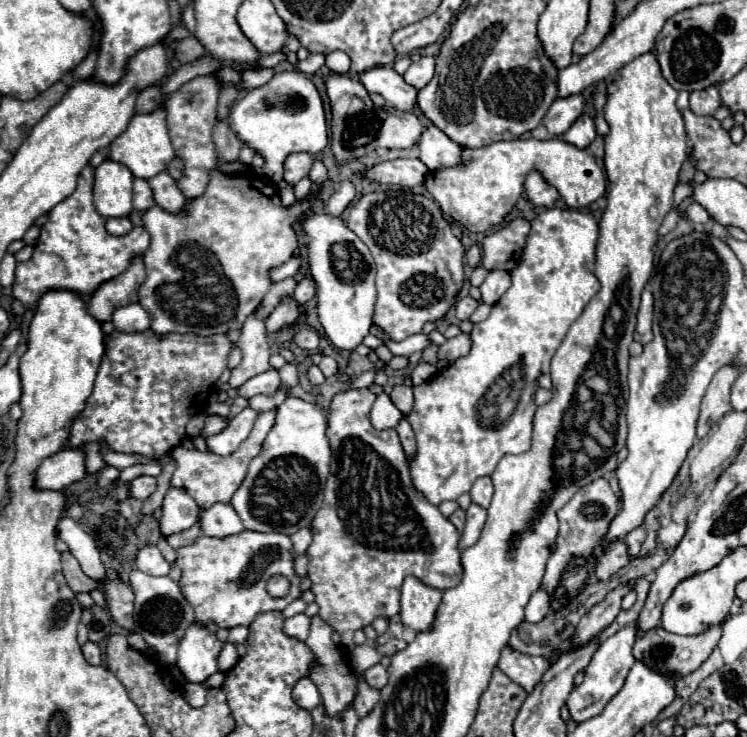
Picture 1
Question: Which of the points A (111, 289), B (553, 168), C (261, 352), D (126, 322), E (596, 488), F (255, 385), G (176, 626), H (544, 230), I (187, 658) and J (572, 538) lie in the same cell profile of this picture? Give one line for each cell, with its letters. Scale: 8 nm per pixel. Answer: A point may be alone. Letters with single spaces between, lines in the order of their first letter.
A
B
C
D
E J
F
G
H
I

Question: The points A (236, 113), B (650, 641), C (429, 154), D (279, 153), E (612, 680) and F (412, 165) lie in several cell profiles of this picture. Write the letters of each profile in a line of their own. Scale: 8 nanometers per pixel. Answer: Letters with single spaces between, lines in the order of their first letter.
A D
B
C
E
F

